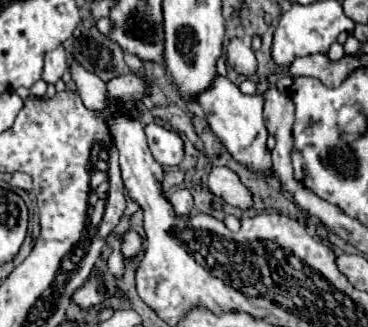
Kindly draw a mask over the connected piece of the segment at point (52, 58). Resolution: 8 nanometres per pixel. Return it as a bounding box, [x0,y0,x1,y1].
[43,46,67,84]

